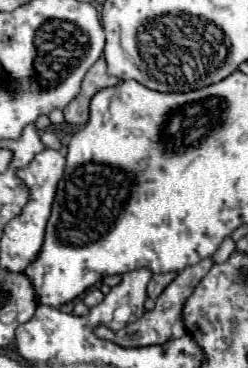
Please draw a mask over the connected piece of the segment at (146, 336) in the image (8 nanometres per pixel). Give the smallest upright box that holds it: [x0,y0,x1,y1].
[94,258,212,348]

